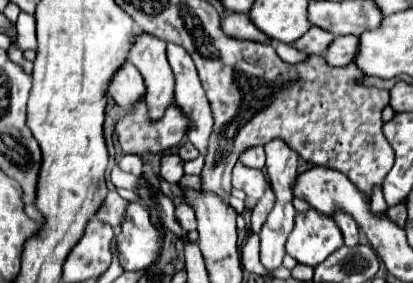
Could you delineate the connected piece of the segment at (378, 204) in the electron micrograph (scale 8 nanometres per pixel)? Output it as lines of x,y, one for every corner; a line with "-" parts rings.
379,188
373,190
373,202
371,202
371,206
373,206
373,214
385,214
385,210
387,210
387,202
385,202
383,192

